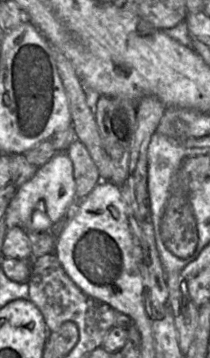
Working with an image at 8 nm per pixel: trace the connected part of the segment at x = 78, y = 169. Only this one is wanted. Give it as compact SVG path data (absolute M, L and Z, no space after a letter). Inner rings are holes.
M75 138L65 151L73 163L76 199L85 198L101 180L86 146Z

